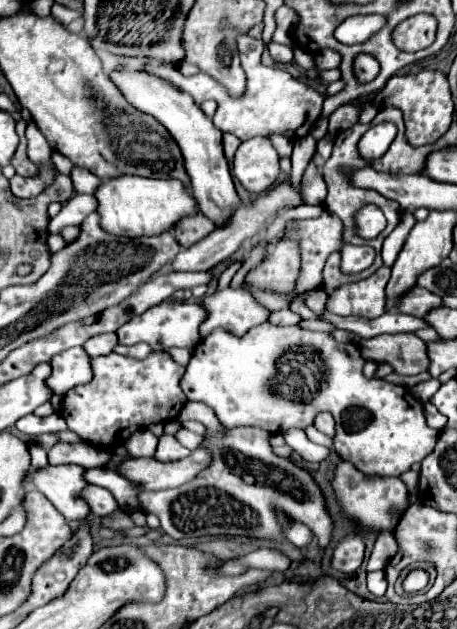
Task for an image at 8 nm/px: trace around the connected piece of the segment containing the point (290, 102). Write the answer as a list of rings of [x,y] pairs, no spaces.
[[[244,34],[238,37],[237,47],[241,54],[241,66],[247,74],[247,90],[236,99],[231,98],[227,89],[205,72],[185,78],[177,68],[165,66],[165,64],[149,64],[149,66],[143,66],[143,70],[151,72],[163,80],[169,80],[173,86],[189,92],[197,104],[201,104],[205,100],[215,100],[217,109],[213,116],[213,124],[223,132],[235,134],[239,140],[249,140],[253,136],[269,138],[271,134],[283,134],[289,140],[299,140],[301,136],[307,136],[323,108],[325,98],[321,96],[321,92],[317,92],[309,84],[293,78],[289,72],[285,72],[281,68],[279,70],[265,68],[261,64],[261,53],[267,45],[262,39],[254,39]]]

